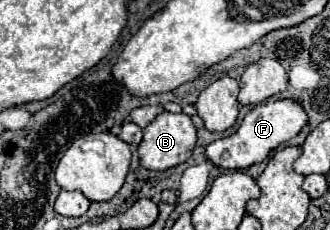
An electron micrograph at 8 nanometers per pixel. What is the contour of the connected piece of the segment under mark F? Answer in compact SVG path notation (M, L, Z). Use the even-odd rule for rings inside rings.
M283 98L283 100L267 100L259 106L255 106L241 122L239 130L227 138L215 140L207 146L207 158L221 168L227 170L245 170L257 162L263 162L271 150L275 150L279 144L295 138L301 128L307 124L307 112L303 106L299 106L297 100Z

